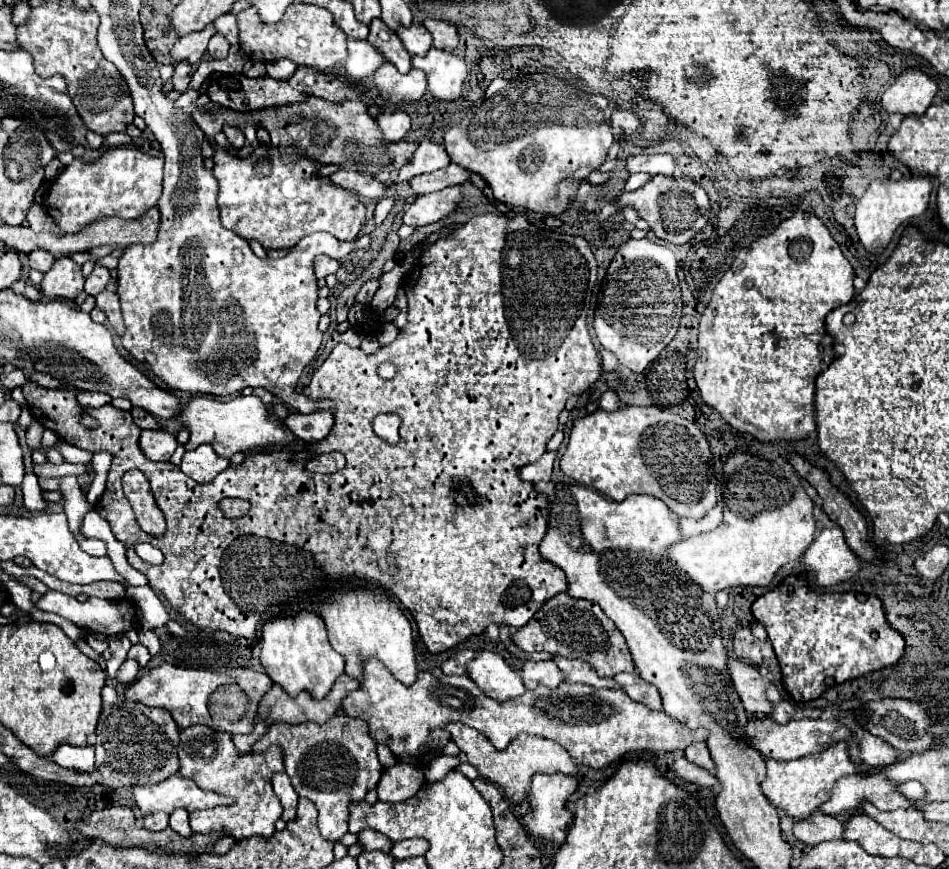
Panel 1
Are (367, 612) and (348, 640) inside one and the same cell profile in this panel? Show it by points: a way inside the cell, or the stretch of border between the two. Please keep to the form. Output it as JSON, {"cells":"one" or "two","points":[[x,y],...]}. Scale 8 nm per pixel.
{"cells":"one","points":[[351,623]]}

